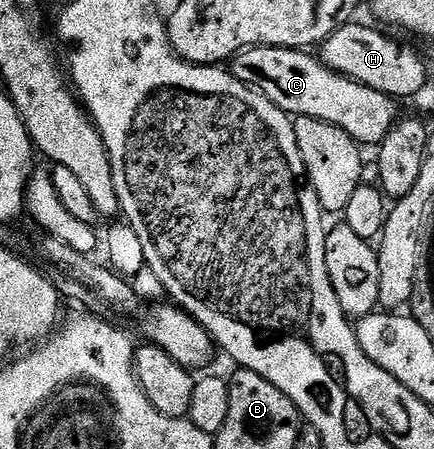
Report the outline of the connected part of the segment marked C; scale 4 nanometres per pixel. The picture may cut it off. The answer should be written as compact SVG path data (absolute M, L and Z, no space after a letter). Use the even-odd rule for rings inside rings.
M252 46L235 54L228 63L228 69L236 80L247 83L259 90L272 104L276 104L286 114L300 118L315 118L321 122L332 124L348 136L352 136L354 141L363 147L377 147L384 140L384 136L393 128L394 123L399 121L399 103L395 99L388 97L384 92L376 92L376 88L368 88L359 82L351 82L348 76L337 74L335 70L330 70L322 62L321 57L312 55L305 49L289 50L279 46Z

